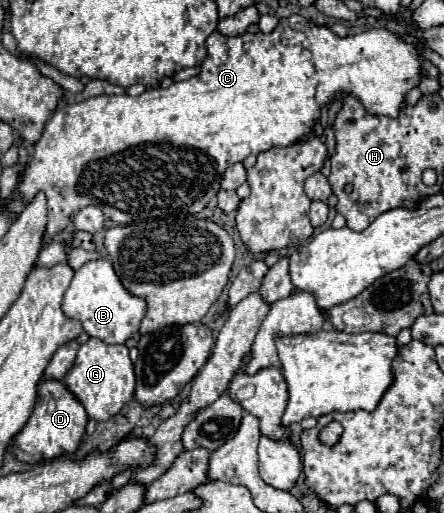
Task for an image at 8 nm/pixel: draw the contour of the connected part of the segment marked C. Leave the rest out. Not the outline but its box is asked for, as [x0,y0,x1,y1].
[17,16,423,244]

